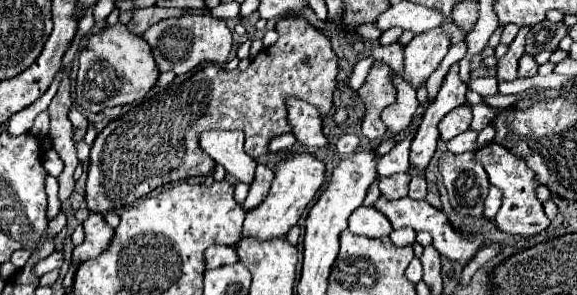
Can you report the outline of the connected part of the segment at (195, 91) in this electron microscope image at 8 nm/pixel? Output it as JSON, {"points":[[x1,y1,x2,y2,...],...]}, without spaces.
{"points":[[290,16,282,18,276,24,278,42,272,48,262,50,248,66,248,70,234,70,226,72,222,66,206,66,198,70,192,78,188,78,182,84,172,84,160,94,144,100,142,104,130,108,124,116,112,120,94,140,90,148,90,168,88,168,88,180,86,180,86,206,90,210,90,216,86,218,84,234,86,240,72,252,72,266,76,268,84,260,98,256,98,252,106,250,110,244,110,238,114,236,114,229,105,221,104,214,110,210,122,210,126,204,132,204,134,200,146,196,154,188,160,188,162,184,186,180,192,176,206,176,214,170,214,160,200,148,198,134,204,130,242,130,246,134,246,154,252,158,260,158,268,152,270,138,292,132,288,120,286,120,286,98,298,96,312,106,316,106,322,116,330,114,332,104,332,92,336,90,336,74,338,74,338,58,330,46,330,40,318,32,308,20,302,16]]}

